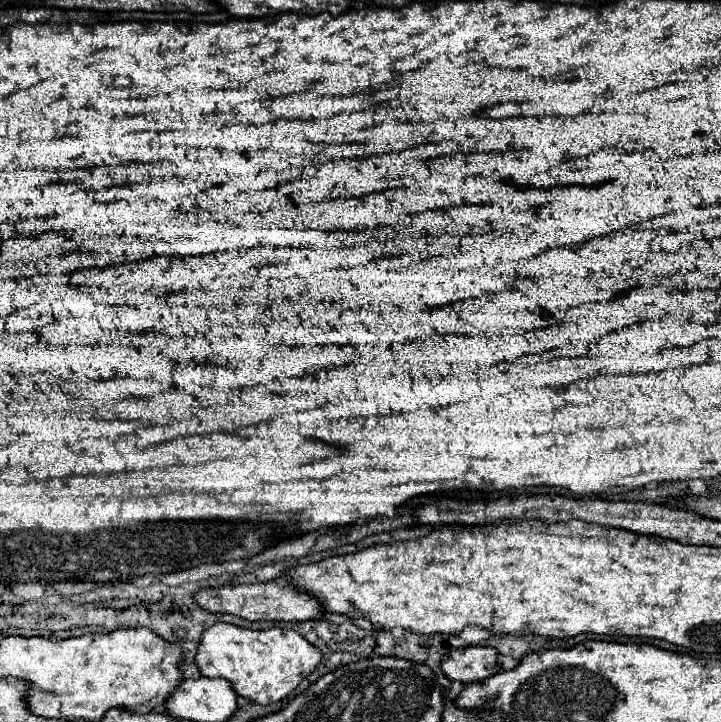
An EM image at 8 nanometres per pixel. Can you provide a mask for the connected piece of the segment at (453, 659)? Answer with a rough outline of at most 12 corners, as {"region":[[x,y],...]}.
{"region":[[465,646],[441,660],[459,682],[481,682],[499,670],[491,646]]}

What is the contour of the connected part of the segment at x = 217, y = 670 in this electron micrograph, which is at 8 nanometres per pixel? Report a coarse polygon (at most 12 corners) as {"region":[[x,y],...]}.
{"region":[[217,622],[195,662],[239,696],[285,700],[323,662],[291,628]]}

